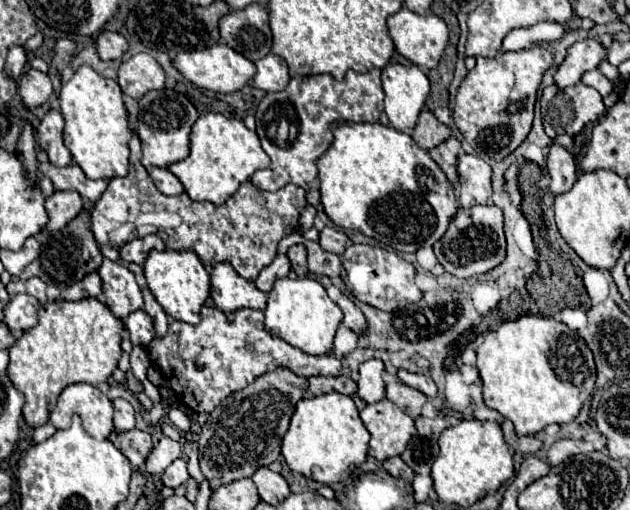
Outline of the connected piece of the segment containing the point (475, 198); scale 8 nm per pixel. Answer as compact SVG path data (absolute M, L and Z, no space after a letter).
M462 153L458 159L458 175L460 175L460 195L458 201L462 207L472 205L488 205L492 197L492 169L478 155Z

